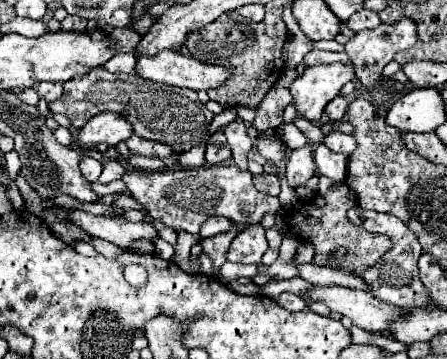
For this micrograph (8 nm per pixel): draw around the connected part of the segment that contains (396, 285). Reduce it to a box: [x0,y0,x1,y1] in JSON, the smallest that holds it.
[348,207,428,307]

